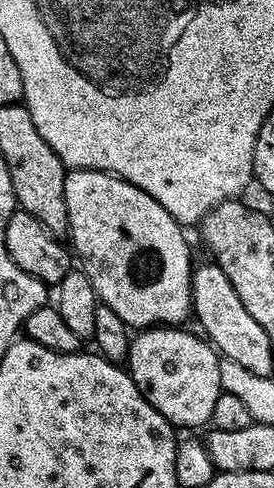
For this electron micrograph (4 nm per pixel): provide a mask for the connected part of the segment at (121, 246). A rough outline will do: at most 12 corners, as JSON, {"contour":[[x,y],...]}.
{"contour":[[65,175],[69,244],[128,329],[192,315],[191,248],[145,190]]}

